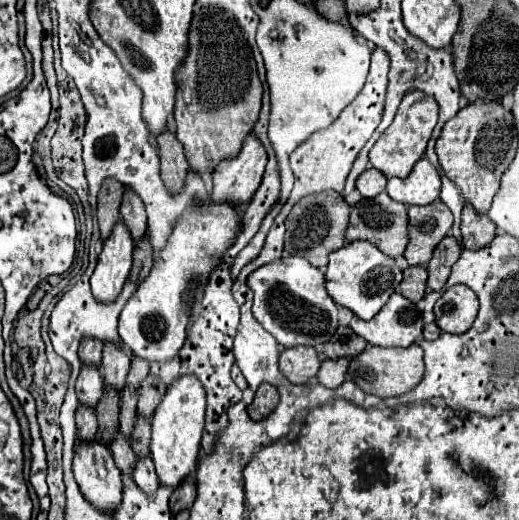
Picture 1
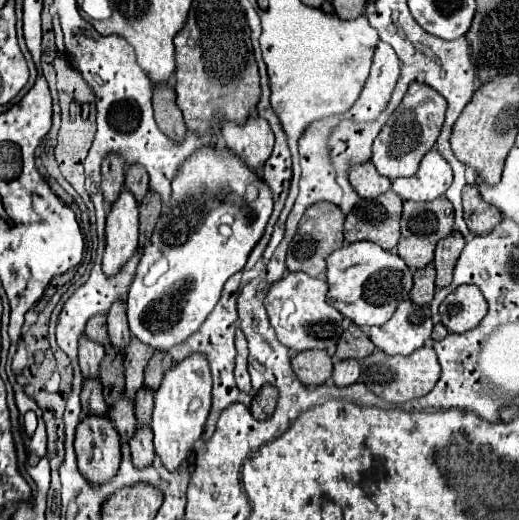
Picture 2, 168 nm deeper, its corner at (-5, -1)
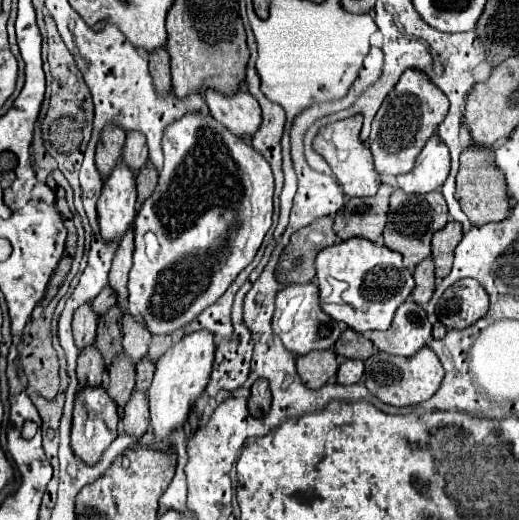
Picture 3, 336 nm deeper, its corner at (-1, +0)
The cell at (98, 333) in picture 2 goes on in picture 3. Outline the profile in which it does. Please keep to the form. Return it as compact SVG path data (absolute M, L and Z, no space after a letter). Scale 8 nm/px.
M107 285L95 299L93 299L93 309L99 313L99 315L103 315L111 305L115 305L115 299L117 299L117 295L115 295L115 291Z

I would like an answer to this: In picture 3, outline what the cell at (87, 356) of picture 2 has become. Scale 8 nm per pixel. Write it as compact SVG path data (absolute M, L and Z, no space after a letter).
M91 303L81 305L73 315L73 335L75 345L79 349L85 349L87 345L95 343L95 329L97 329L97 313L93 311Z

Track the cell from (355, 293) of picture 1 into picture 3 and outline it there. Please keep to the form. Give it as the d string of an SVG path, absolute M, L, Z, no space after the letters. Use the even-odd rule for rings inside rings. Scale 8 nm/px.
M353 237L353 239L347 239L347 241L341 241L341 243L335 243L331 247L321 249L317 253L317 259L315 259L315 269L317 269L317 279L319 279L321 309L331 319L347 323L357 333L375 331L375 329L379 329L379 331L389 329L397 307L409 297L409 293L413 291L413 285L415 285L411 271L401 261L401 253L391 251L385 245L371 243L369 239L363 239L363 237ZM327 277L347 281L349 285L359 287L359 293L365 299L363 301L365 305L361 309L353 309L347 303L341 303L341 305L325 303L325 299L331 293L331 285L327 283Z

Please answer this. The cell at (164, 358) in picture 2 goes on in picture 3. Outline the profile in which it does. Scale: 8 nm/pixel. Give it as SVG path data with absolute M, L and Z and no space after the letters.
M155 335L153 341L151 341L151 347L149 347L149 357L153 361L157 361L171 345L173 345L173 337L171 335Z

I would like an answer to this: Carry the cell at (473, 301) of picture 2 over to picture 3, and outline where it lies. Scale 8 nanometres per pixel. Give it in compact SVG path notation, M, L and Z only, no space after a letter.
M461 279L451 285L437 303L437 317L447 329L465 329L489 309L489 295L475 279Z

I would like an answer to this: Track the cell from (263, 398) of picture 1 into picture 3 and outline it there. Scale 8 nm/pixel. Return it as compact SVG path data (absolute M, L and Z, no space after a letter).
M257 379L251 387L251 397L249 397L249 413L253 417L265 417L271 407L271 389L265 379Z

